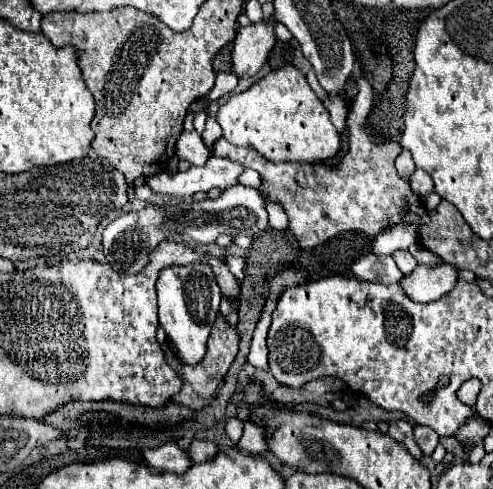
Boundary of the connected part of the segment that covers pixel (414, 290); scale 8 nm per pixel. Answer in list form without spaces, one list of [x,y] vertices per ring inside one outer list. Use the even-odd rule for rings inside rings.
[[[418,265],[410,275],[404,275],[400,279],[402,291],[412,299],[420,303],[430,303],[448,293],[458,281],[456,267],[452,265],[438,265],[438,267],[426,267]]]

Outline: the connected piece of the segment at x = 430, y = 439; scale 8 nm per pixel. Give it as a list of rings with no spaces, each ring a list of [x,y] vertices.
[[[416,425],[414,427],[414,441],[418,443],[418,447],[422,449],[424,455],[430,457],[430,453],[436,449],[438,445],[438,433],[426,425]]]

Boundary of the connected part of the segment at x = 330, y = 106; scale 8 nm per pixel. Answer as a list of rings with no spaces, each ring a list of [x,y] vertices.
[[[328,93],[328,97],[324,99],[324,107],[328,109],[330,119],[336,125],[336,129],[342,133],[346,127],[346,105],[342,97],[338,93]]]

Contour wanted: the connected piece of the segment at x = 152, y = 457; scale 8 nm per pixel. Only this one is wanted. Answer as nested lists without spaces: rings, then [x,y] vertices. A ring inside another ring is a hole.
[[[168,441],[156,449],[146,449],[144,461],[160,471],[172,471],[172,473],[186,473],[186,469],[194,465],[186,449],[178,447],[174,441]]]

